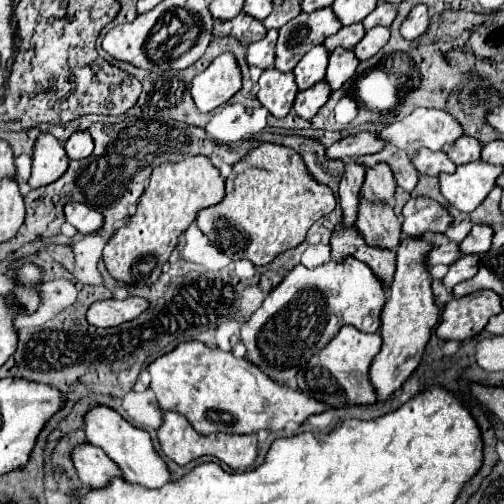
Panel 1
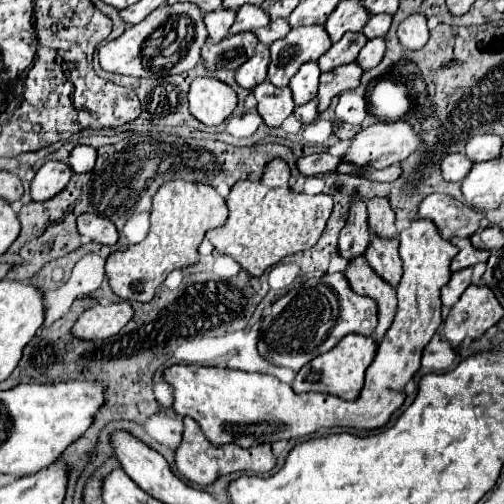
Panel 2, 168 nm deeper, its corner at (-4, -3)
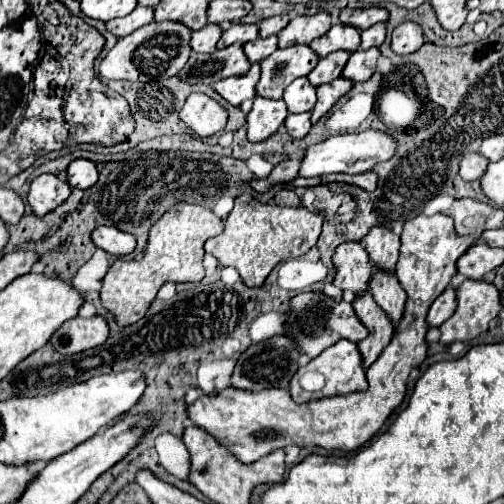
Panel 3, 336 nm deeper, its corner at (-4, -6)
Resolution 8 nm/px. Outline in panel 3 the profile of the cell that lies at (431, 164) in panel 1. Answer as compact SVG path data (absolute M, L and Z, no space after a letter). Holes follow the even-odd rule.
M465 154L461 164L459 164L459 176L463 180L479 180L483 172L487 170L489 160L485 160L481 154Z

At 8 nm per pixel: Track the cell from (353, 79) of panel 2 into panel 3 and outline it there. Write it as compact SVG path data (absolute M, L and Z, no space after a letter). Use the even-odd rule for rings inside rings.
M337 78L329 84L323 84L317 88L317 104L313 108L313 116L311 116L311 122L315 124L323 114L327 114L331 110L331 106L343 96L347 94L349 90L353 88L353 82L349 78Z

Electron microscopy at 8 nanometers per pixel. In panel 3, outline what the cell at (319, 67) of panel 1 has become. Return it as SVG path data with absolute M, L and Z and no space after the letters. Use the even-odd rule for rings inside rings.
M307 76L303 78L297 78L293 80L285 94L283 94L283 100L289 108L289 112L293 114L299 114L299 112L309 112L313 110L315 102L317 102L317 96L315 96L315 88L311 86L311 82L307 80Z

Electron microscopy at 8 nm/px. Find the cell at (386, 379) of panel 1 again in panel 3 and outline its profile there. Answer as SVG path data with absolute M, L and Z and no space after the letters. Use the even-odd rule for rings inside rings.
M419 214L417 218L405 222L401 234L399 262L395 266L395 274L401 282L401 288L407 292L405 312L397 324L397 330L389 346L367 368L367 390L297 404L291 398L289 390L279 388L249 392L227 386L219 394L207 394L201 388L197 388L199 398L187 406L189 420L193 420L195 426L207 430L223 448L227 448L245 464L255 462L257 458L277 448L285 448L289 444L323 446L327 450L345 452L361 448L383 428L393 410L401 406L407 392L407 378L411 370L421 366L427 358L427 310L433 304L433 300L449 286L451 278L457 272L455 262L471 244L471 236L455 234L453 220L445 214Z

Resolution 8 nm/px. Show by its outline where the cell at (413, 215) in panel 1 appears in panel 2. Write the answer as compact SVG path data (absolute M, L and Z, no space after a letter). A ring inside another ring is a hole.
M433 193L427 199L423 199L419 207L419 217L425 217L437 223L441 235L445 239L451 239L451 237L469 237L477 233L483 213L475 211L473 207L449 195Z

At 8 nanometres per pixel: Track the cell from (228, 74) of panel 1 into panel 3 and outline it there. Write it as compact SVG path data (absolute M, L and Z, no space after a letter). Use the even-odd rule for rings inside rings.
M201 92L187 96L187 102L181 108L179 116L201 138L221 132L229 118L227 110L219 102L215 102L213 98L209 98L207 94L201 94Z

